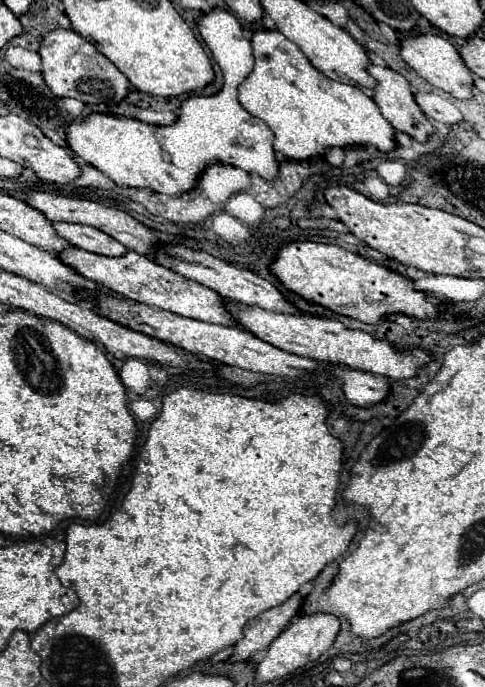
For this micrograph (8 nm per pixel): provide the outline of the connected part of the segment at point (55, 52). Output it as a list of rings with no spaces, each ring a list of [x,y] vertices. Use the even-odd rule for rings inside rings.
[[[56,28],[46,34],[40,44],[40,56],[44,82],[54,96],[70,96],[82,100],[84,104],[98,104],[120,102],[128,94],[128,78],[104,54],[100,54],[92,42],[84,40],[70,28]]]

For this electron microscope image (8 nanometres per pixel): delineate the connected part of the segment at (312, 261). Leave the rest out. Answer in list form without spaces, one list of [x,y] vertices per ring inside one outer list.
[[[292,242],[278,250],[272,262],[272,274],[304,300],[314,300],[336,314],[344,314],[366,324],[380,324],[394,312],[414,318],[438,316],[438,308],[424,292],[414,288],[412,280],[336,244]]]

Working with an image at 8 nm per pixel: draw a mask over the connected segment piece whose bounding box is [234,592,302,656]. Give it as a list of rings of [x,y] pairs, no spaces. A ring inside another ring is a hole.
[[[296,592],[284,604],[252,618],[244,628],[242,640],[236,644],[234,656],[254,656],[262,648],[266,648],[288,626],[290,618],[300,610],[300,604],[302,604],[302,594]]]

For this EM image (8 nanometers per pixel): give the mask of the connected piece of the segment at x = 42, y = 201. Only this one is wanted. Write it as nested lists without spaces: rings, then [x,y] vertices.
[[[26,192],[26,204],[44,212],[44,216],[48,216],[48,220],[52,220],[52,222],[64,220],[64,222],[76,222],[76,224],[86,224],[86,226],[100,228],[102,232],[108,232],[108,236],[112,236],[114,240],[124,244],[128,250],[140,252],[144,256],[152,256],[152,248],[158,242],[158,238],[144,224],[134,220],[128,212],[118,210],[118,208],[108,208],[108,206],[96,202],[96,200],[58,196],[58,194],[50,194],[50,192]]]

